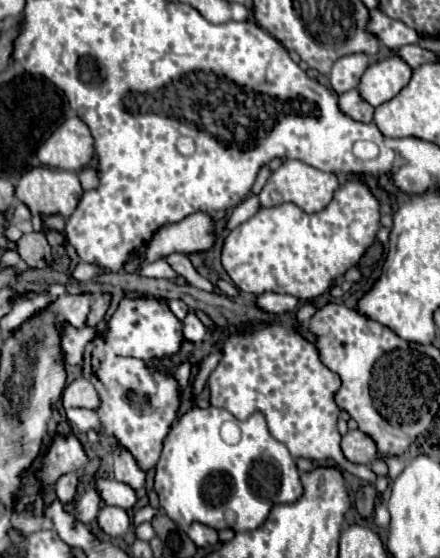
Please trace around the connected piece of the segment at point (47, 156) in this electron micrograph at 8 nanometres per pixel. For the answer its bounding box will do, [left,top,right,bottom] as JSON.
[38,117,94,171]

